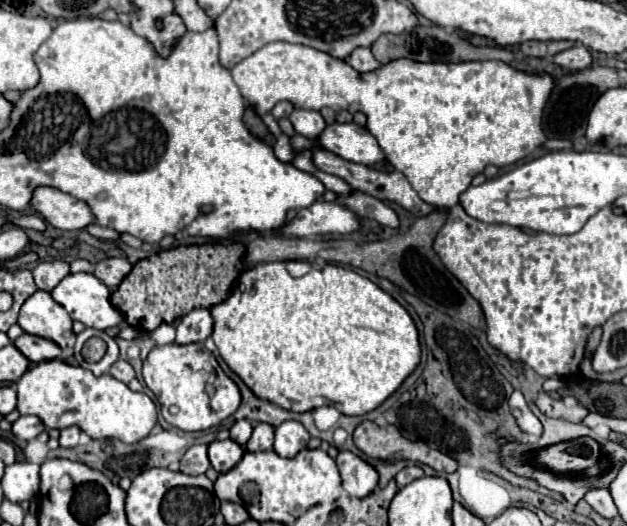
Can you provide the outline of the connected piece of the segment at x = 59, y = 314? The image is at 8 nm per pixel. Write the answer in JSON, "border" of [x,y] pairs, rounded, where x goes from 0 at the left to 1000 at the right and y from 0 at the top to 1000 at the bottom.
{"border":[[[57,551],[32,586],[29,616],[41,635],[54,635],[89,650],[99,665],[115,662],[121,635],[115,631],[115,608],[105,589],[83,570],[70,551]]]}

